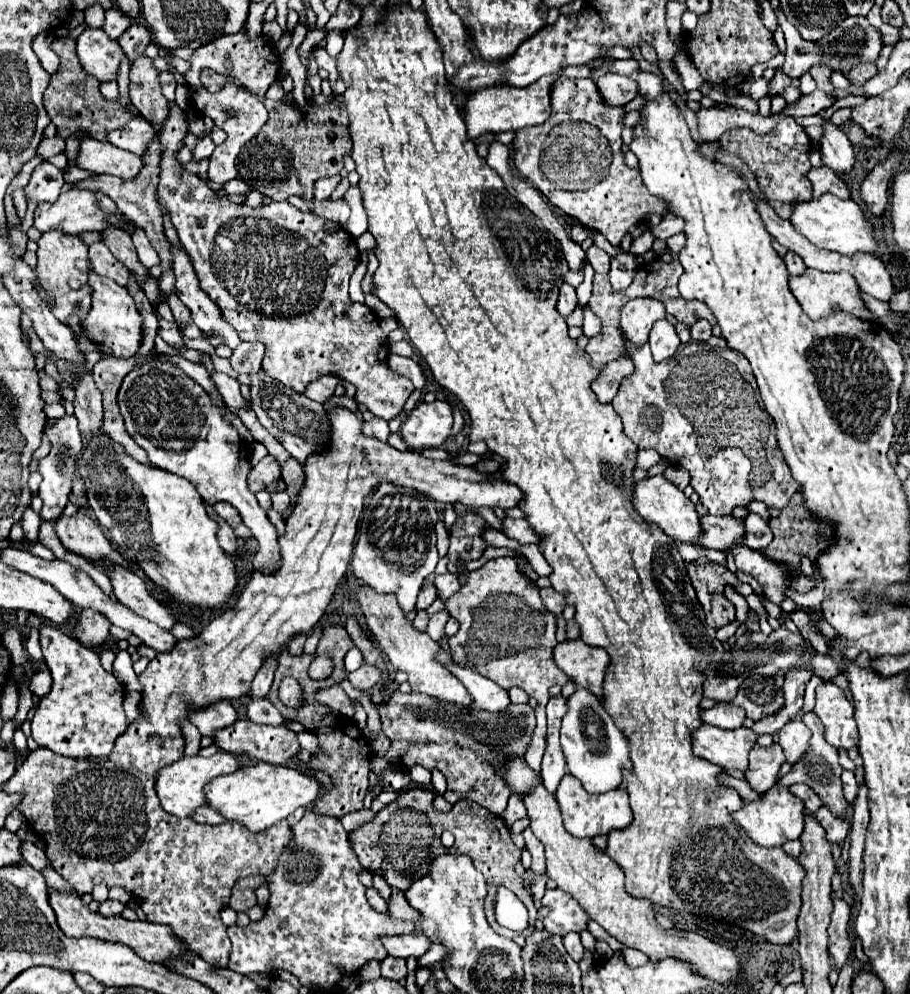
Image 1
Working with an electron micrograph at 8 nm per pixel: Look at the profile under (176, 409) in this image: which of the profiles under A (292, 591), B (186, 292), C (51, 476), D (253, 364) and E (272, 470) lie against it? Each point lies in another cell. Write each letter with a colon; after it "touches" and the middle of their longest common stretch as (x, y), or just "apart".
A: touches (279, 560)
B: apart
C: apart
D: apart
E: touches (247, 482)

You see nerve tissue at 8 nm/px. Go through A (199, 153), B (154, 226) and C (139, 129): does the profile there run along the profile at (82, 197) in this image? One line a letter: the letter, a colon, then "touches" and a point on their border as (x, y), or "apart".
A: apart
B: touches (78, 188)
C: apart

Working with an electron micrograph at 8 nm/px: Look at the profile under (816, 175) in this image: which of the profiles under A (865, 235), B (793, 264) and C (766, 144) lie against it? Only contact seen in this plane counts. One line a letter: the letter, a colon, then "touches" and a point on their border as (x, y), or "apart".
A: touches (833, 194)
B: apart
C: touches (810, 181)

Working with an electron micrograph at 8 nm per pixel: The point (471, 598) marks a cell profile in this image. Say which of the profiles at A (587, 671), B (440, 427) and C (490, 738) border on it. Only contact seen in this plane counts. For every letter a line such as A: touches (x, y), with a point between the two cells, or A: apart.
A: touches (556, 664)
B: apart
C: touches (532, 732)

